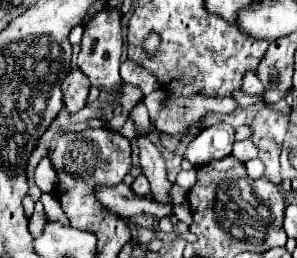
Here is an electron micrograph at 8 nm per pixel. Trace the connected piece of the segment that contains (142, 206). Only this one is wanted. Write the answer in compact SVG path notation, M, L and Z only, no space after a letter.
M125 183L113 187L97 187L97 201L121 217L137 217L141 213L157 217L171 215L171 209L165 203L157 203L147 197L137 197Z

